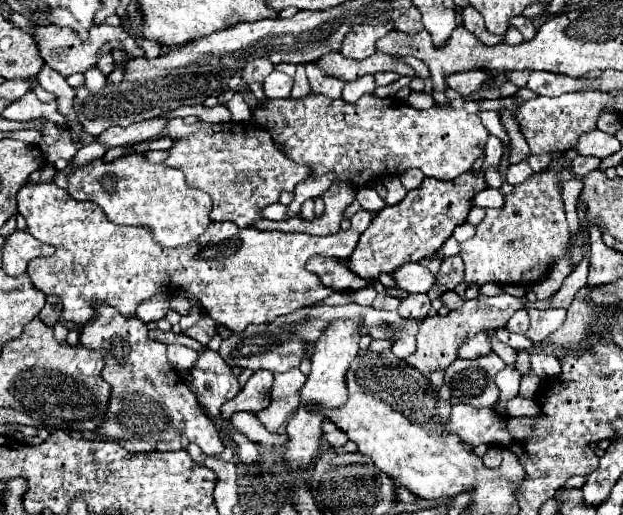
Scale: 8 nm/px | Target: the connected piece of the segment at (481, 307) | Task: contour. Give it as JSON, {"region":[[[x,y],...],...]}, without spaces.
{"region":[[[507,293],[495,295],[495,297],[485,297],[479,295],[475,299],[465,301],[463,307],[449,311],[447,315],[431,315],[425,317],[419,333],[417,333],[417,351],[413,355],[409,355],[405,359],[405,363],[409,363],[409,367],[419,369],[419,373],[423,373],[425,377],[431,375],[431,371],[447,371],[447,367],[459,357],[459,345],[463,345],[467,339],[471,339],[473,335],[477,335],[479,331],[485,329],[499,329],[503,325],[507,325],[507,321],[511,319],[511,315],[523,307],[523,303],[527,301],[527,297],[513,297]]]}

